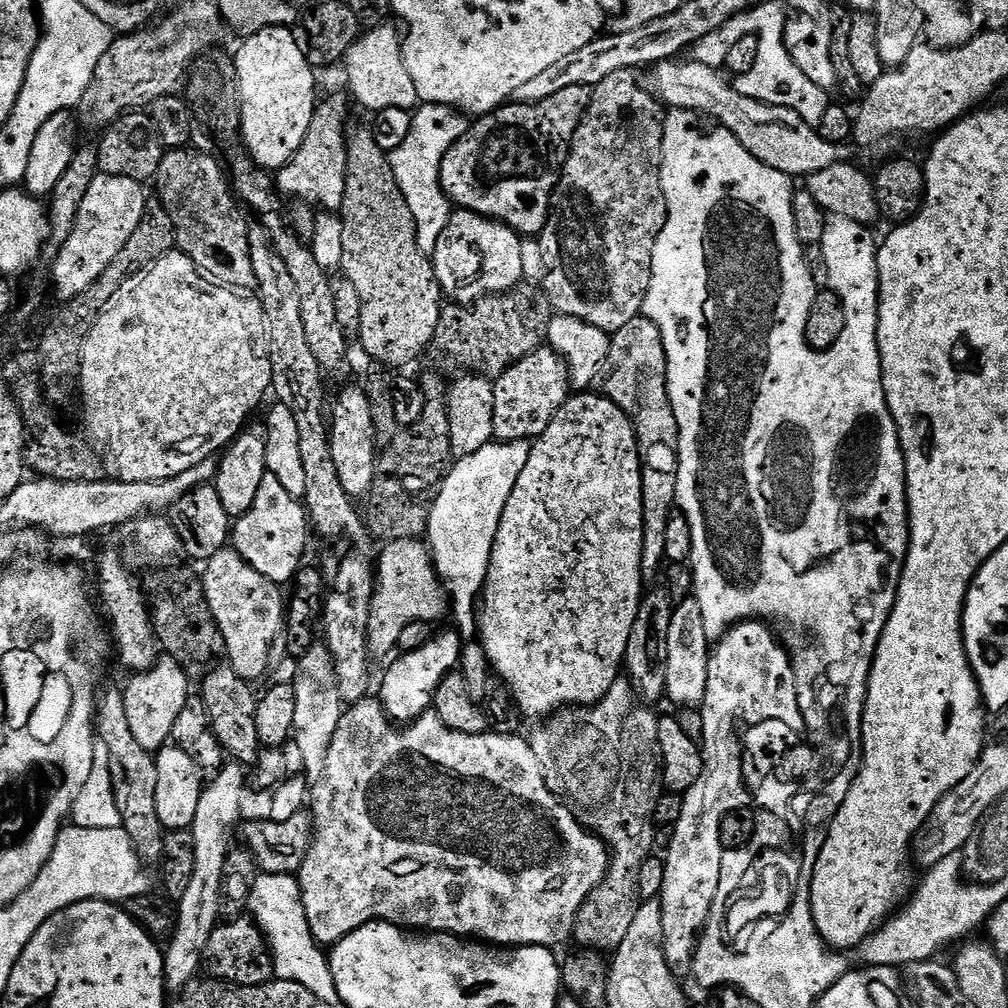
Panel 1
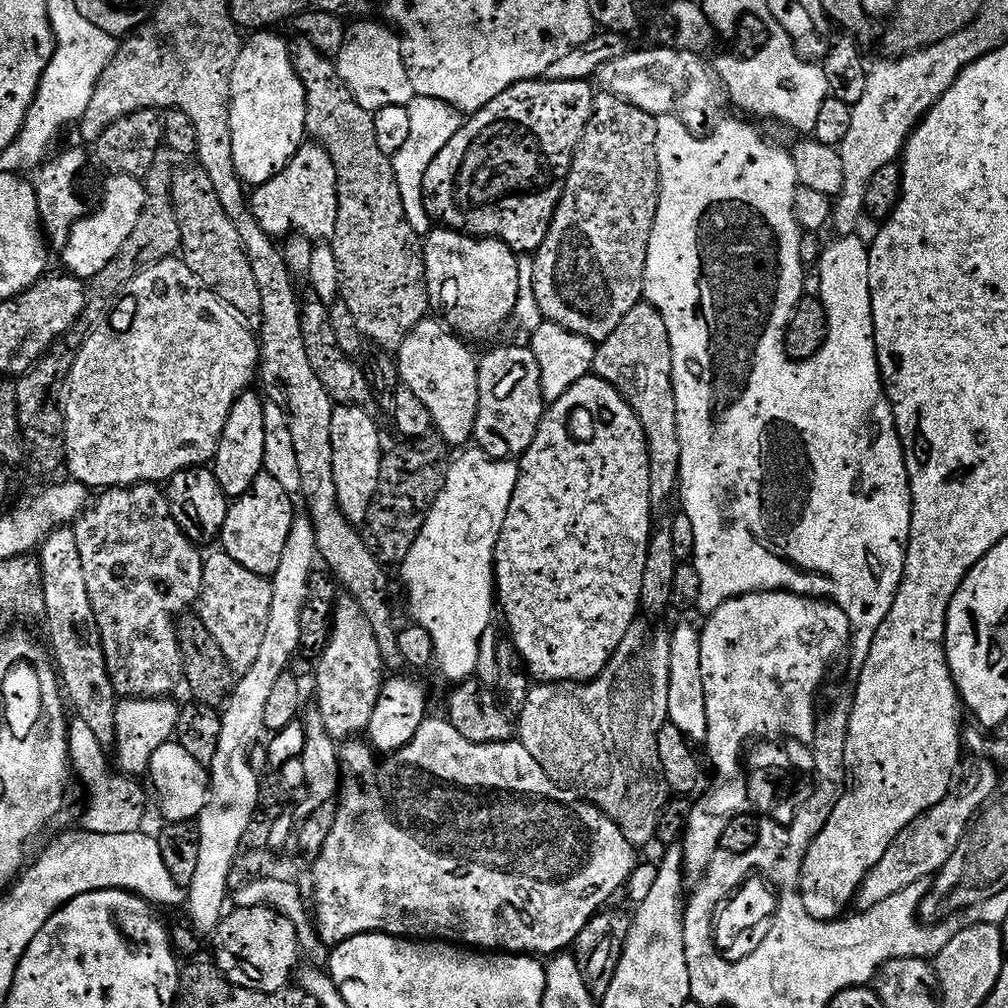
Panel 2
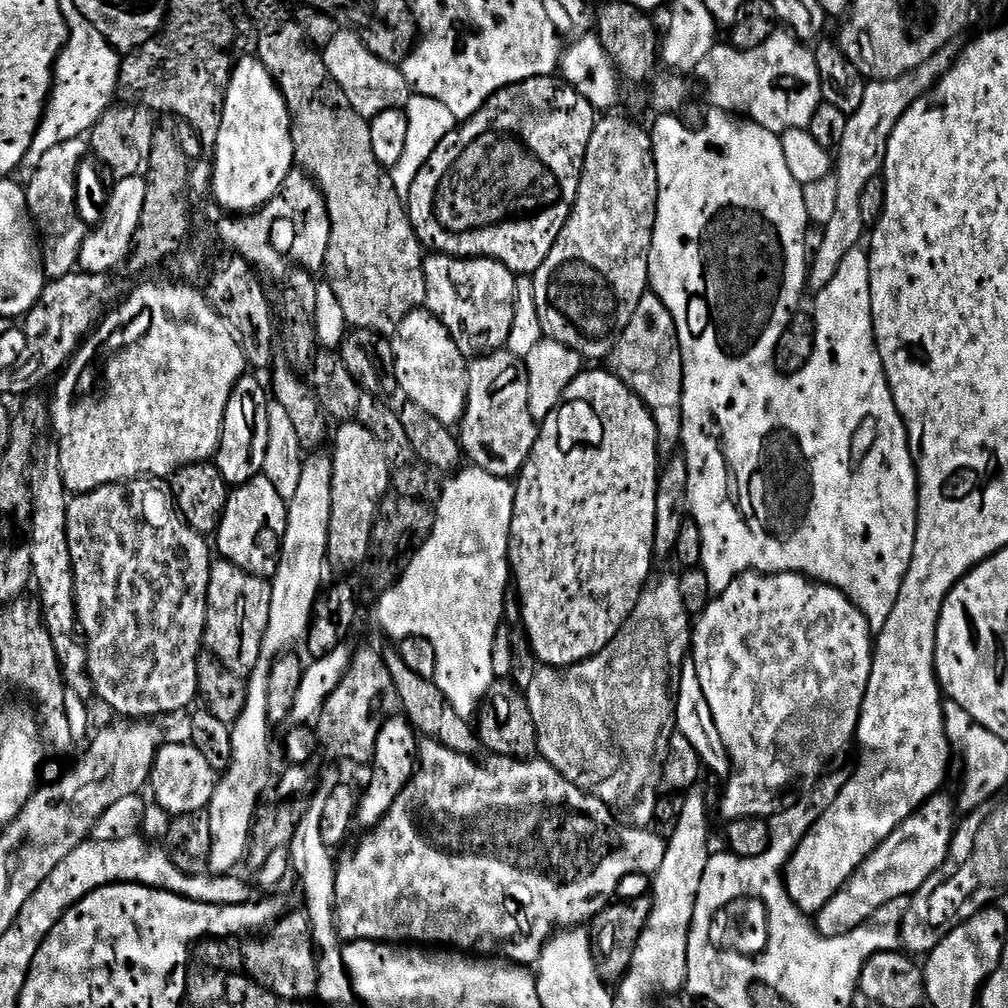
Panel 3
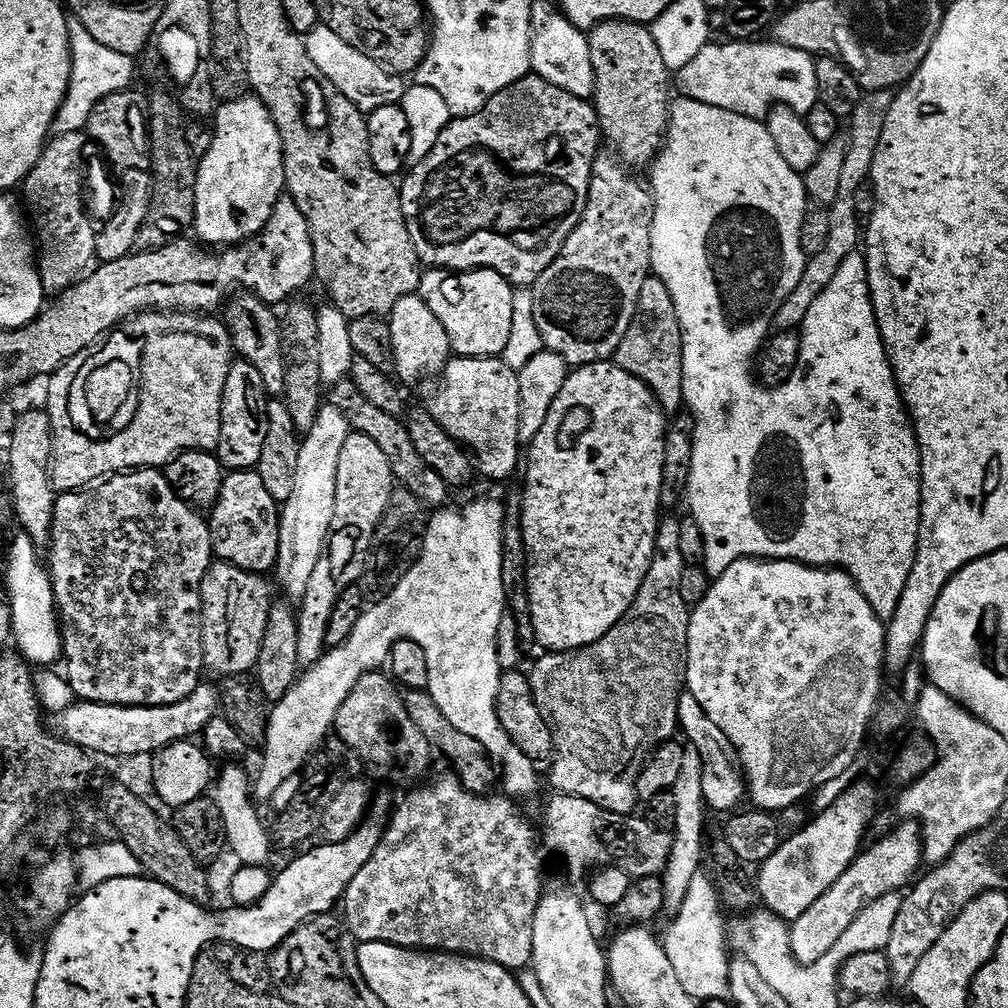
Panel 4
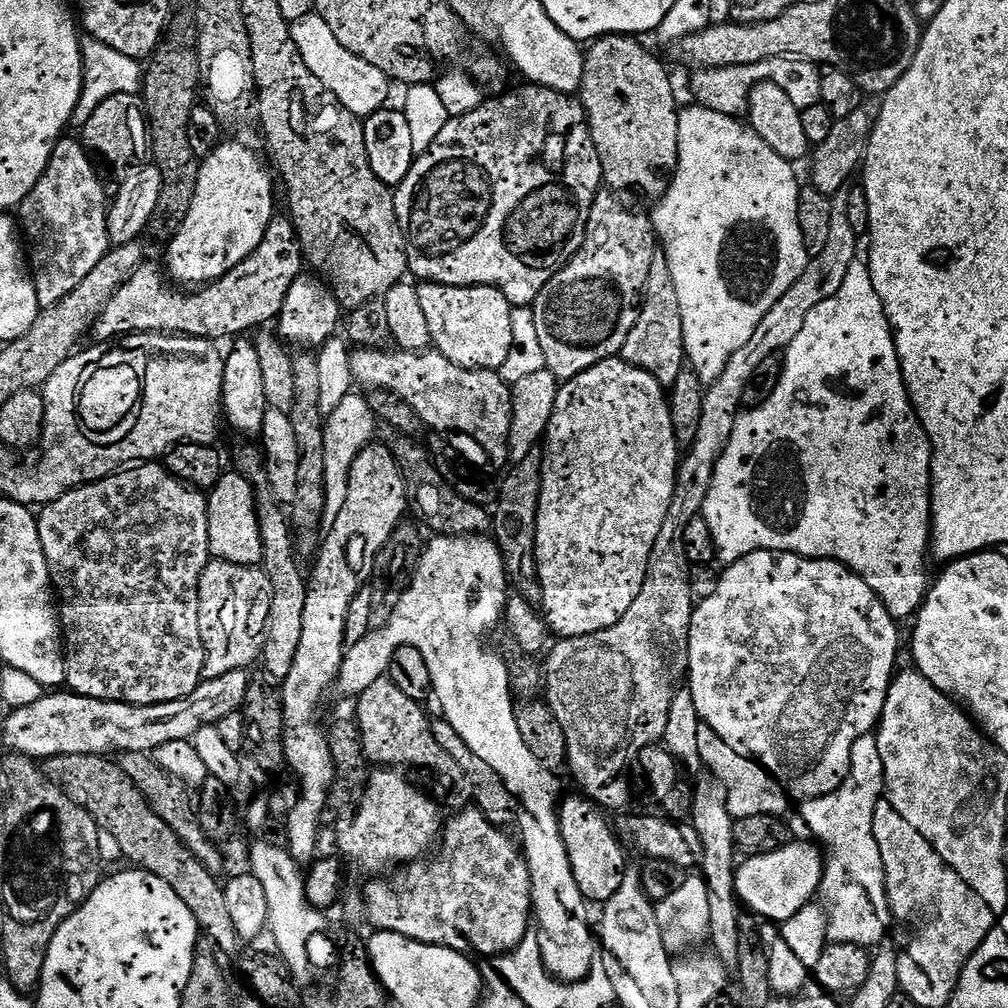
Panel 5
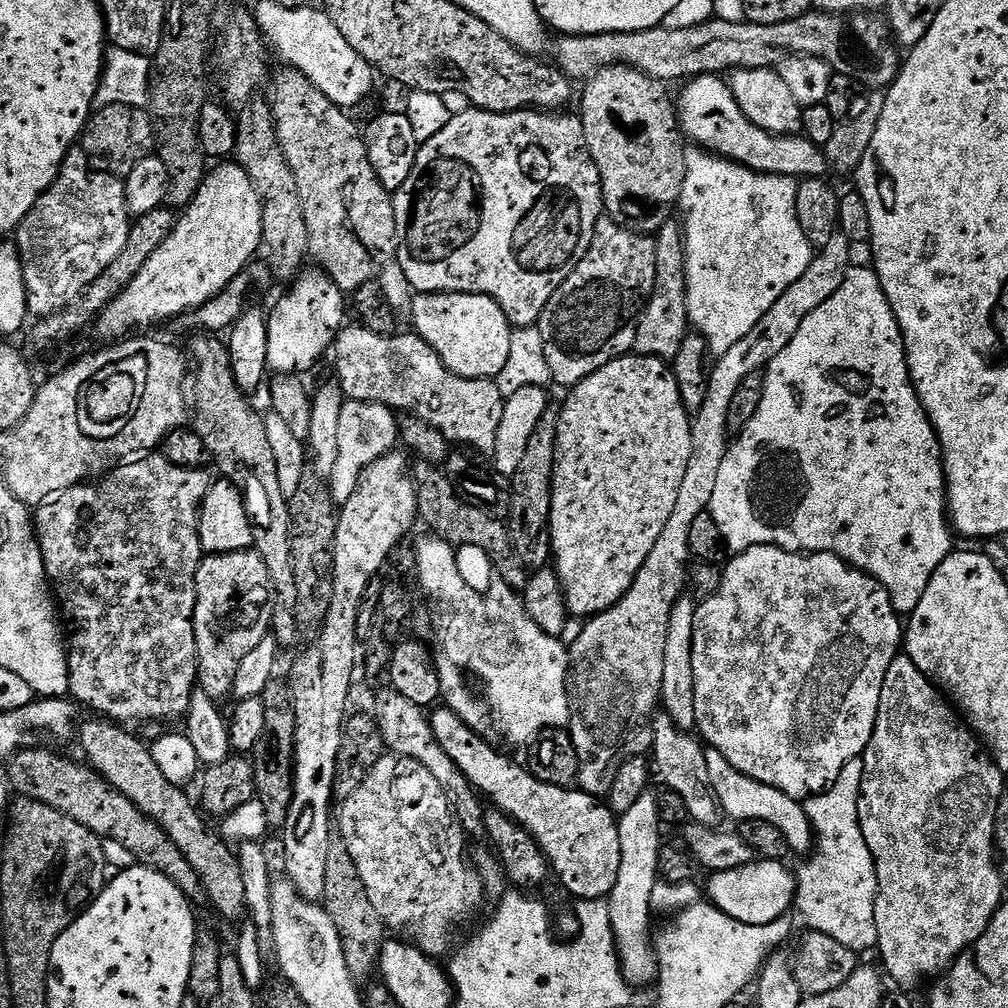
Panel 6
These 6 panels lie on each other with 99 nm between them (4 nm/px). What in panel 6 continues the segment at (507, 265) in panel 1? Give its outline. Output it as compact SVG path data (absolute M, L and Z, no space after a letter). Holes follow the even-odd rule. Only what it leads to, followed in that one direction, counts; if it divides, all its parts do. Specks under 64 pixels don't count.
M422 292L413 295L410 320L420 336L454 374L471 380L491 380L510 358L513 324L489 296L469 292Z

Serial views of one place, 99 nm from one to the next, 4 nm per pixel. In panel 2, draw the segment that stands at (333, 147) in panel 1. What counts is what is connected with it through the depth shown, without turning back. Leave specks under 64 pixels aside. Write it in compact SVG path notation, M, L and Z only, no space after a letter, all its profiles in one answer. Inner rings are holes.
M315 142L301 144L277 176L251 193L250 207L262 230L271 238L287 237L295 229L313 242L331 241L338 222L338 178L330 154Z

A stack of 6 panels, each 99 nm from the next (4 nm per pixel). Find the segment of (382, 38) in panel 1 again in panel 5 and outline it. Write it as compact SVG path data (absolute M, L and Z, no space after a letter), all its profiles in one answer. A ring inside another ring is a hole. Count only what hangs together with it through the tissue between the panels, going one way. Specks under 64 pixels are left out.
M313 14L291 21L290 27L294 46L298 46L298 54L310 74L314 74L314 78L318 78L318 82L322 82L322 86L326 86L326 90L330 90L342 107L350 110L350 114L365 118L389 103L390 81L386 73L378 70L378 66L370 66L370 62L358 58L358 54L350 54L350 50L346 50L346 46L334 38L334 30L326 26L323 18Z

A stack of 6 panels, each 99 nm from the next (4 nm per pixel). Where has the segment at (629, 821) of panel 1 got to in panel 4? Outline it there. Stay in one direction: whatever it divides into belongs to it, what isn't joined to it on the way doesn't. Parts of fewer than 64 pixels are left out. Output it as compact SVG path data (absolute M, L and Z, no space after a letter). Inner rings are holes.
M665 519L661 523L656 533L656 549L652 555L652 565L638 590L636 601L630 606L628 613L606 635L598 638L598 642L594 642L585 648L575 648L572 652L548 652L533 666L532 672L530 671L532 689L534 690L534 698L538 702L538 710L542 710L542 718L546 718L546 722L552 731L554 763L551 767L553 766L552 784L556 787L555 791L566 796L580 796L584 800L594 802L600 808L605 808L607 812L618 813L619 816L626 816L637 811L636 783L640 777L640 769L644 767L653 751L654 743L652 744L652 740L668 742L675 737L672 735L678 732L678 721L680 719L678 706L680 705L680 697L686 688L684 675L688 669L688 617L690 615L690 605L682 602L682 574L686 565L682 558L682 550L678 546L679 529L679 519Z

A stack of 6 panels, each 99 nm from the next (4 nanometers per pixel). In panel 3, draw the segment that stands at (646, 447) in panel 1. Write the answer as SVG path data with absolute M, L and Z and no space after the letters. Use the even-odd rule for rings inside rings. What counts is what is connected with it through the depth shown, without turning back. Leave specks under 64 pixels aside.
M646 294L642 302L638 302L638 310L634 310L630 322L620 331L606 357L606 368L630 386L630 390L634 390L650 410L661 453L675 453L681 447L682 438L684 363L674 318L670 310L666 310L662 298Z

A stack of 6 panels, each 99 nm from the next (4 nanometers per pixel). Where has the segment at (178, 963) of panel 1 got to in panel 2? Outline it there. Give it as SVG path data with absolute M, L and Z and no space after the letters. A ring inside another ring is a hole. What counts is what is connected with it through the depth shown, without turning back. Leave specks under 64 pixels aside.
M297 518L292 523L290 538L286 540L286 551L282 554L282 562L278 570L270 577L272 582L272 605L270 606L270 622L266 626L266 639L262 642L262 651L259 652L254 666L246 670L237 679L236 686L229 696L226 707L223 709L220 721L222 722L222 734L218 736L218 754L214 754L214 762L210 766L210 795L208 805L198 817L198 831L200 833L200 849L198 850L198 870L194 873L194 882L186 889L186 913L187 919L193 928L201 934L215 933L216 927L226 915L224 899L229 899L230 891L227 879L230 875L231 866L234 864L238 852L238 844L242 834L250 826L257 815L256 803L260 800L260 786L262 780L255 776L251 769L252 756L248 748L252 748L260 740L260 735L265 735L264 719L266 718L266 701L270 698L270 689L274 682L282 678L289 671L294 657L301 651L299 635L302 634L302 606L306 602L306 590L317 563L318 553L316 539L312 529L312 521L307 518Z

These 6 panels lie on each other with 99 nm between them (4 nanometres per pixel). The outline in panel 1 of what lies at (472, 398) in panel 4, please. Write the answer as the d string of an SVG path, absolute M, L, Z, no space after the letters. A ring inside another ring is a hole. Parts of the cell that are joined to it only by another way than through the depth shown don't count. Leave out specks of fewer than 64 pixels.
M547 346L535 348L516 364L495 377L493 383L493 434L497 441L535 441L556 416L557 410L568 401L570 377L568 369L557 352Z

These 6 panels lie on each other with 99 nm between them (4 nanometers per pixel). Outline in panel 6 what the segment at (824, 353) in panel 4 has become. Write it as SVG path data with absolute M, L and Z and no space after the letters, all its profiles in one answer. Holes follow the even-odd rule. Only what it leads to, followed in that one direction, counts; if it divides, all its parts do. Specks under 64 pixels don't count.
M700 146L687 149L686 170L678 212L684 215L688 318L691 327L706 338L713 357L719 358L730 350L730 346L738 346L738 342L762 322L762 314L766 314L766 310L806 274L814 249L806 234L802 234L802 226L798 226L797 181L793 177L755 172ZM853 266L849 268L842 286L838 286L836 293L830 294L830 298L826 298L826 302L822 302L822 306L818 306L818 310L814 310L814 314L810 314L810 318L806 318L806 322L802 322L802 326L798 326L798 334L794 334L794 342L790 342L790 346L786 346L786 350L782 350L782 354L778 354L778 358L774 358L768 365L764 378L762 406L758 406L758 414L754 414L754 418L750 418L750 422L738 433L734 443L729 447L726 458L722 462L722 467L718 470L718 482L714 485L714 498L710 505L710 511L714 522L718 522L718 530L722 530L722 538L729 553L749 552L751 548L757 548L763 544L775 544L776 547L785 548L788 552L799 552L801 554L831 552L833 556L841 556L852 567L873 576L890 594L896 613L911 613L918 606L918 602L922 602L922 594L926 594L926 586L930 586L930 578L934 574L934 570L938 570L938 566L942 566L942 562L954 551L954 544L952 544L954 532L950 527L948 514L948 483L944 480L944 451L940 448L940 439L936 436L932 419L926 414L926 410L920 401L920 395L912 385L912 379L908 373L908 359L904 353L904 335L900 333L894 310L884 296L879 281L874 279L874 272L871 267L859 268L859 266Z

